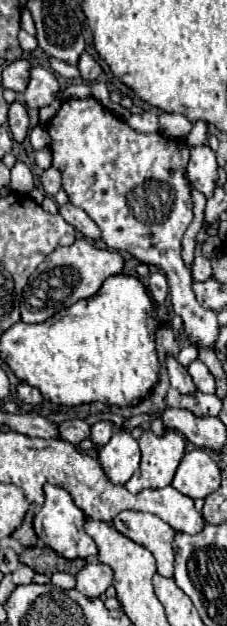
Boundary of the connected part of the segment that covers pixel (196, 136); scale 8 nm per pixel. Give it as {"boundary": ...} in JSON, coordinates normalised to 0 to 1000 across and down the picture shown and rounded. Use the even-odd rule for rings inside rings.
{"boundary":[[[868,192],[850,198],[850,208],[824,217],[824,230],[833,233],[850,233],[850,230],[912,230],[912,198],[894,192]]]}

